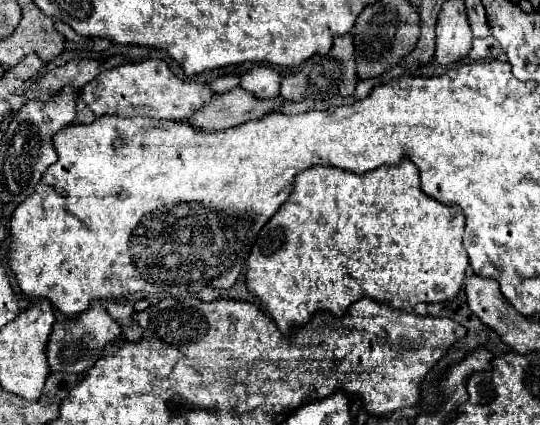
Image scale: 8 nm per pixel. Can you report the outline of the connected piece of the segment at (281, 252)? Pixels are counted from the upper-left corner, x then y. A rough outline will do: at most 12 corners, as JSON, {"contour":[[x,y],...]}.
{"contour":[[410,160],[314,166],[246,288],[284,336],[460,292],[462,210]]}

